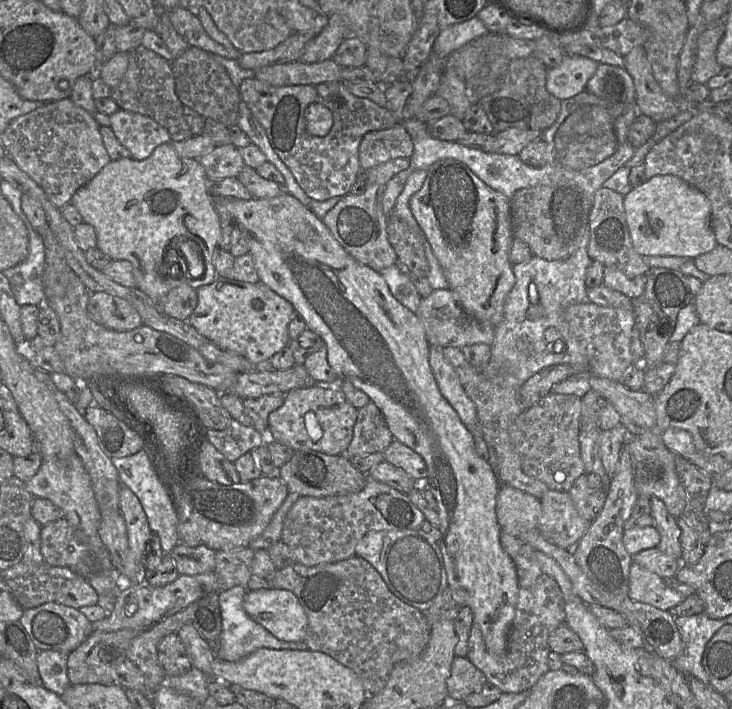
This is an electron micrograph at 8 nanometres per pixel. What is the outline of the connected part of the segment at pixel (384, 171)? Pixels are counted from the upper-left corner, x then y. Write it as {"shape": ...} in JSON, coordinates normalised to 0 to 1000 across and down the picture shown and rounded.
{"shape":[[[541,223],[505,237],[499,269],[490,275],[480,271],[470,275],[440,309],[456,336],[482,364],[516,384],[544,370],[541,355],[530,339],[530,305],[522,293],[523,271],[530,255],[559,233],[560,223]]]}

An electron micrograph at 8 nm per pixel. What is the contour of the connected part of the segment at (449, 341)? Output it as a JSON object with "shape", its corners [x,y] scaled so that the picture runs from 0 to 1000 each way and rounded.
{"shape":[[[613,406],[594,408],[587,416],[577,419],[567,443],[578,457],[586,487],[597,487],[605,491],[616,488],[628,492],[650,484],[669,487],[676,472],[676,460],[653,453],[638,443]]]}

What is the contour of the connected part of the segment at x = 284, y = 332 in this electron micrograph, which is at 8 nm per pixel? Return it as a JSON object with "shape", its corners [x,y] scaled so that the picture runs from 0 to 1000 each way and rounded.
{"shape":[[[307,391],[296,392],[286,402],[269,408],[270,426],[257,449],[265,464],[299,491],[328,501],[351,518],[365,516],[369,505],[396,484],[393,460],[403,443],[399,429],[357,399],[339,399]]]}

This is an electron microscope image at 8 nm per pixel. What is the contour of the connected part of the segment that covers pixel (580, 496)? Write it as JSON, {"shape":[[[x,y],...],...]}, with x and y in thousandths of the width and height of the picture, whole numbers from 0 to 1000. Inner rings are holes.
{"shape":[[[795,669],[776,693],[790,724],[809,736],[821,722],[828,705],[829,690],[813,669]]]}

